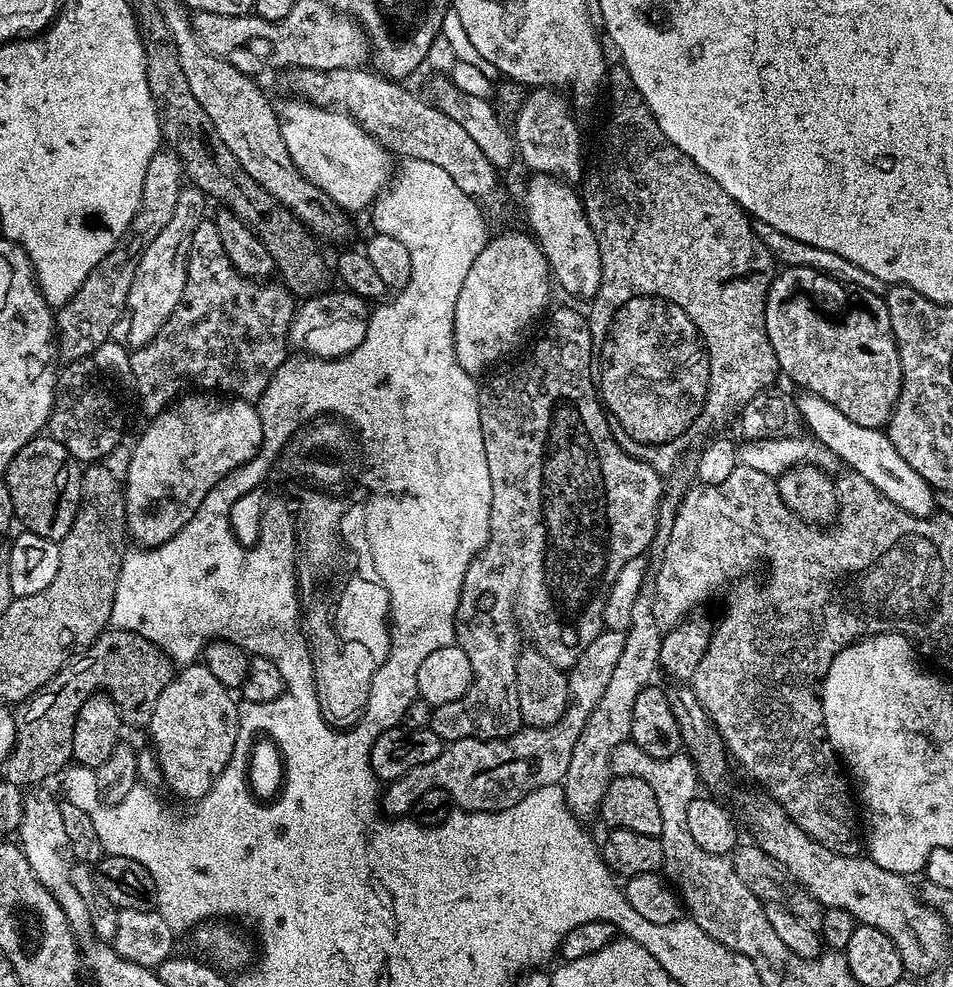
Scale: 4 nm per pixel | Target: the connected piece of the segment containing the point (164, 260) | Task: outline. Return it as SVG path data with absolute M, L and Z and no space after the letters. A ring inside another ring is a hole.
M195 186L181 188L178 206L174 206L174 218L170 218L170 222L166 222L166 227L159 232L158 238L154 238L154 242L150 242L150 246L146 246L146 250L141 252L140 261L134 270L134 282L130 282L130 294L126 298L124 312L118 318L116 325L112 327L111 339L117 340L126 349L135 350L149 344L154 338L154 334L158 334L158 330L162 330L166 318L170 318L170 314L174 314L178 302L182 302L182 290L186 290L190 242L194 238L194 230L198 230L198 226L206 219L204 203L206 203L206 197L199 188Z

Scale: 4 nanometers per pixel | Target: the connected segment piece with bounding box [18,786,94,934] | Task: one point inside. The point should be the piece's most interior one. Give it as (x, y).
(42, 833)

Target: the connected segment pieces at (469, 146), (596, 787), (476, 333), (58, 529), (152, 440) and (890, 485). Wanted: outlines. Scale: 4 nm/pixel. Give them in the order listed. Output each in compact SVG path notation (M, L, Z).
M367 67L338 70L294 68L285 71L283 76L284 84L292 91L293 97L317 104L320 108L335 109L339 106L397 157L408 156L409 161L421 160L442 166L442 170L446 170L446 174L454 178L460 189L477 201L489 217L503 214L504 192L496 188L498 169L454 118L450 118L435 103L427 104L422 97L404 88L408 86L389 80Z
M641 591L638 602L634 602L634 610L630 617L630 626L624 633L624 645L618 662L602 693L598 698L598 706L590 710L590 718L586 718L586 726L582 726L582 734L578 734L578 742L574 742L574 754L570 754L570 766L566 766L566 774L562 781L564 797L570 811L581 821L587 822L600 811L600 803L606 794L606 786L612 781L612 755L619 744L630 737L630 718L634 718L634 701L638 694L653 683L652 675L657 675L660 666L660 647L662 646L662 630L654 619L654 598L651 591Z
M524 232L493 235L482 254L474 258L466 282L462 282L454 314L454 342L462 370L474 378L491 364L498 363L507 352L514 351L531 330L532 323L543 314L544 307L545 312L549 307L548 295L552 288L554 292L554 284L548 263L539 244Z
M41 434L26 442L9 462L2 478L7 482L10 498L14 502L14 517L25 532L38 534L38 538L63 540L76 517L80 505L80 478L82 464L72 457L51 434Z
M196 390L173 400L167 410L151 417L147 423L148 429L141 434L140 441L131 445L132 457L124 484L124 505L128 519L127 535L131 539L133 536L135 543L144 548L159 548L174 538L174 534L178 534L190 518L194 518L198 506L202 506L202 498L210 494L219 480L239 470L258 454L262 446L262 422L255 403Z
M805 392L799 395L796 401L801 421L807 431L830 449L842 464L848 464L846 466L855 472L858 478L868 479L886 498L915 517L928 517L935 513L935 489L898 454L883 429L858 425L818 395Z

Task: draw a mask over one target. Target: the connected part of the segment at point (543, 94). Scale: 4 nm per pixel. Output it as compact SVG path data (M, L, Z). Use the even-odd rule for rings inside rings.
M536 86L529 92L516 110L515 151L533 173L569 178L580 168L580 128L572 117L573 105L563 91L552 86Z

